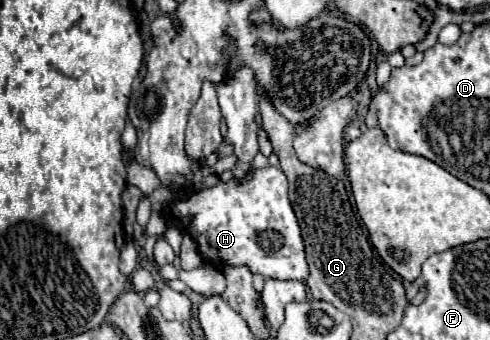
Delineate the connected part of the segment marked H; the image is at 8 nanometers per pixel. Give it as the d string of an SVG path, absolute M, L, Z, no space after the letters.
M253 167L245 173L243 181L231 177L227 183L217 181L213 187L185 189L163 207L163 217L169 225L191 229L201 257L219 269L225 265L245 265L251 273L259 273L265 279L305 281L309 267L287 187L289 181L279 167Z

